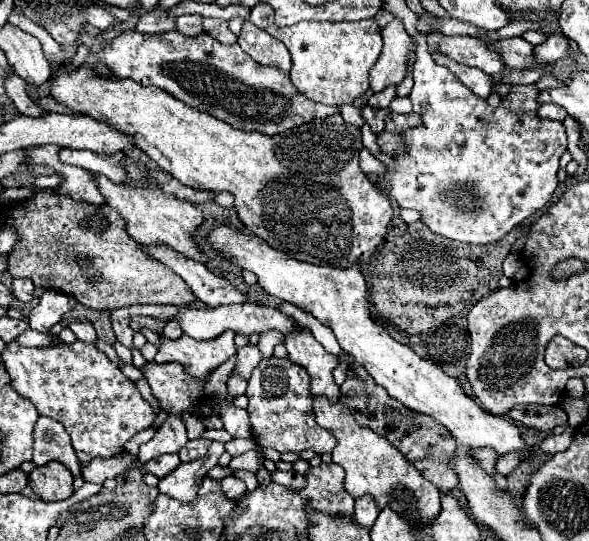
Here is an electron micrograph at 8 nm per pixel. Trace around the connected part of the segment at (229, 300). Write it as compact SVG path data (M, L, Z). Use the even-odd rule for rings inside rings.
M143 246L143 250L149 252L153 258L161 260L161 262L163 262L165 266L169 266L173 272L177 272L177 274L191 286L193 294L195 294L201 302L205 302L207 306L223 306L223 304L235 304L235 302L255 302L253 298L249 298L247 294L243 294L241 290L237 290L229 280L225 280L225 278L209 272L203 264L199 264L199 262L195 262L195 260L187 260L185 256L179 256L177 252L171 252L171 248L147 248L147 246Z

